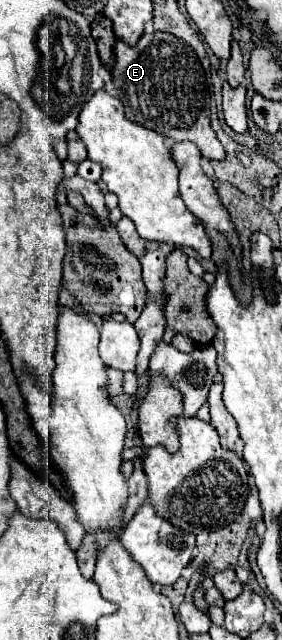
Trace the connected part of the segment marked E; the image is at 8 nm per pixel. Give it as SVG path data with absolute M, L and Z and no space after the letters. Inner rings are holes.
M145 32L135 46L129 46L123 40L115 40L113 54L115 54L115 64L111 68L111 80L115 84L117 98L125 106L125 116L129 120L149 130L157 130L173 142L189 140L201 150L201 156L209 160L225 158L225 150L209 126L209 104L207 102L211 102L211 96L205 84L205 72L203 68L195 66L197 54L193 52L189 44L185 44L181 38L167 34L167 32Z

